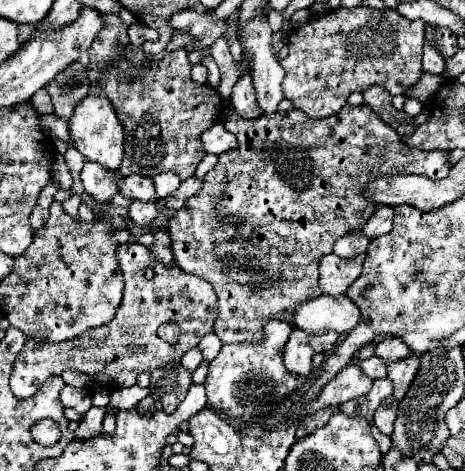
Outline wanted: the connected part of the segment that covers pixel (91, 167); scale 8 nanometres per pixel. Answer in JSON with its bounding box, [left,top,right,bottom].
[81,161,121,203]

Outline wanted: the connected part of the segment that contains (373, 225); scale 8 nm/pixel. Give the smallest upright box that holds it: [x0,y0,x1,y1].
[363,205,393,237]

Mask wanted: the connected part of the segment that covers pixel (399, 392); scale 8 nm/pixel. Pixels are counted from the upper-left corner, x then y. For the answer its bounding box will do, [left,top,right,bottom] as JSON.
[387,355,419,401]

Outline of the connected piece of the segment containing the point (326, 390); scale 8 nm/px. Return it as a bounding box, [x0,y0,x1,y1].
[301,363,371,417]

